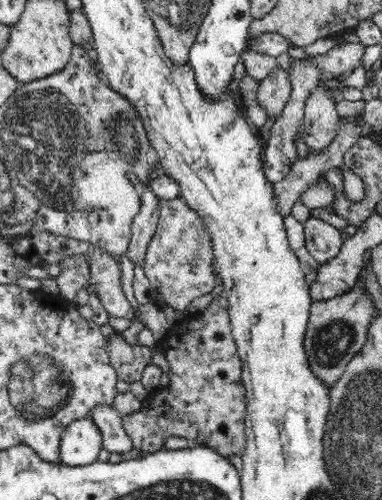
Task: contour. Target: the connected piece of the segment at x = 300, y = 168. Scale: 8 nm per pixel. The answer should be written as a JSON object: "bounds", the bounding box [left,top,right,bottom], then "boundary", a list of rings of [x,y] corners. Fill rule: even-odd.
{"bounds":[273,124,361,217],"boundary":[[[348,124],[342,126],[337,137],[329,143],[329,147],[326,147],[325,150],[319,152],[306,151],[292,166],[291,171],[281,181],[273,184],[273,194],[277,200],[277,212],[283,217],[290,215],[293,205],[300,201],[303,192],[306,192],[319,178],[325,177],[328,172],[339,169],[345,163],[345,156],[350,147],[355,145],[355,141],[361,137],[361,127],[357,124]]]}

